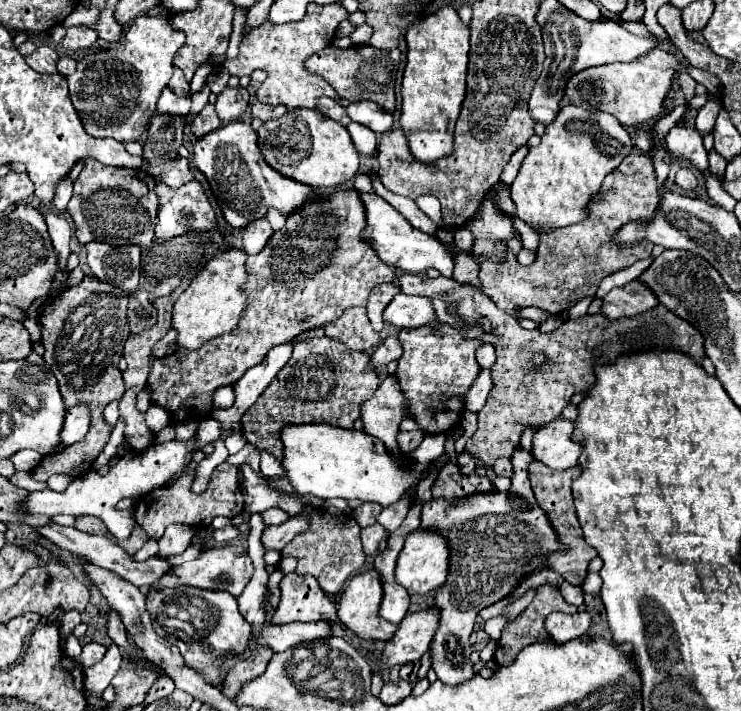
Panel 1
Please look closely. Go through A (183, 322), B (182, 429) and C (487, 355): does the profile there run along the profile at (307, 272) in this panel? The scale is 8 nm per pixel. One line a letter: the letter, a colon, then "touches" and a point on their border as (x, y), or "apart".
A: touches (238, 319)
B: touches (187, 421)
C: apart

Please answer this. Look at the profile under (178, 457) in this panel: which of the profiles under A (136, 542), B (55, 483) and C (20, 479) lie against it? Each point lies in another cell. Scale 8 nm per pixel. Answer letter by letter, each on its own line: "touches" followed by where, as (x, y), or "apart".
A: touches (130, 535)
B: touches (63, 490)
C: touches (37, 490)

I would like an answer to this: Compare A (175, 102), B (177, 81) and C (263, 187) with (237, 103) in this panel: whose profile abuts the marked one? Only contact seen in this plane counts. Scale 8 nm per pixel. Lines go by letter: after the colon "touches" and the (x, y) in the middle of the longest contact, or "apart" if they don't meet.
A: apart
B: apart
C: touches (230, 121)

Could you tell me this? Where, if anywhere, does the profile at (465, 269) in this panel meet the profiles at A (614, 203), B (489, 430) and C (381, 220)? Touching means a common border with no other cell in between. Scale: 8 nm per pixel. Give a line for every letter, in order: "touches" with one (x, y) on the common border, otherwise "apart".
A: touches (479, 277)
B: touches (466, 284)
C: touches (455, 262)

